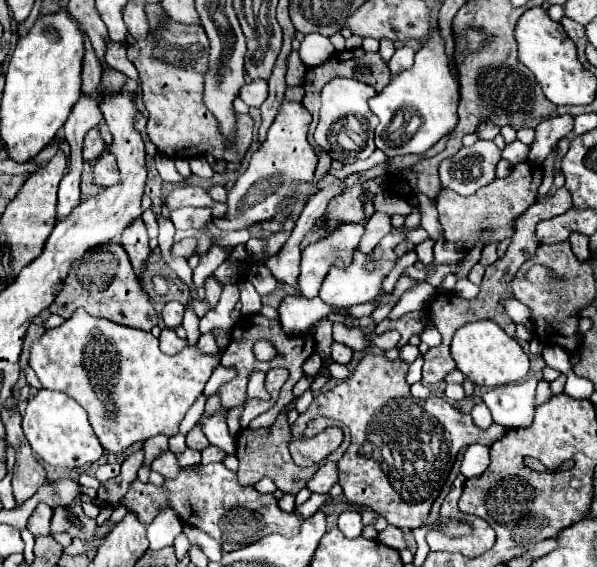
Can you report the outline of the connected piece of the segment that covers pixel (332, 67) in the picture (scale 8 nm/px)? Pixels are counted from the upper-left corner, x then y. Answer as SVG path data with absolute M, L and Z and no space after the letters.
M349 49L349 51L343 51L343 53L335 53L329 61L325 61L323 65L319 67L311 67L307 69L307 75L305 75L305 97L303 97L303 105L307 107L307 111L313 115L313 125L317 123L317 117L319 117L319 107L321 107L321 89L335 77L351 77L351 79L357 79L361 83L367 83L371 85L377 93L391 81L391 73L389 73L389 67L387 63L381 59L379 53L365 53L363 49Z

